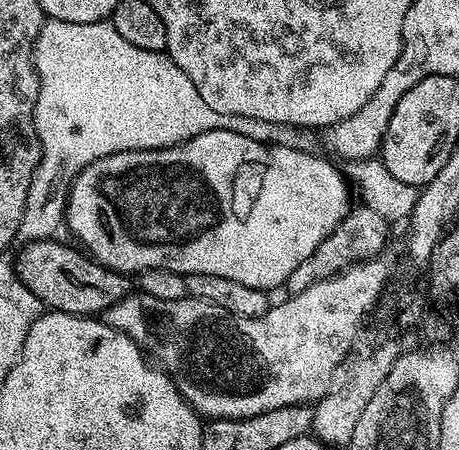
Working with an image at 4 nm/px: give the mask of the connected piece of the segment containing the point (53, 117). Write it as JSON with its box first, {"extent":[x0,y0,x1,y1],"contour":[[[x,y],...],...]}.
{"extent":[18,18,312,242],"contour":[[[50,18],[44,19],[41,30],[37,34],[37,42],[35,43],[35,72],[39,76],[39,97],[37,98],[37,106],[35,107],[35,133],[39,139],[39,147],[41,155],[39,157],[39,165],[33,174],[33,182],[29,186],[29,194],[25,198],[25,214],[21,218],[21,226],[19,227],[18,239],[23,242],[33,240],[46,240],[54,237],[55,232],[65,220],[65,209],[68,205],[67,190],[71,187],[71,181],[75,179],[76,174],[85,166],[89,166],[93,162],[97,162],[101,158],[105,158],[109,154],[117,154],[125,150],[153,150],[154,148],[168,148],[174,144],[185,142],[189,138],[197,138],[197,134],[205,134],[209,130],[233,130],[233,134],[245,134],[245,138],[253,138],[262,144],[280,144],[286,148],[296,148],[302,152],[308,151],[312,147],[311,140],[306,131],[298,128],[292,128],[290,124],[274,124],[273,122],[265,122],[257,118],[241,118],[233,114],[217,114],[217,110],[212,110],[204,100],[201,94],[197,94],[197,86],[193,86],[193,82],[189,82],[185,70],[181,70],[171,57],[162,52],[150,52],[149,50],[137,50],[137,46],[129,46],[129,42],[125,42],[125,38],[121,38],[121,34],[117,34],[117,30],[113,30],[113,26],[107,20],[101,22],[93,22],[92,24],[78,24],[77,22],[61,22]]]}

